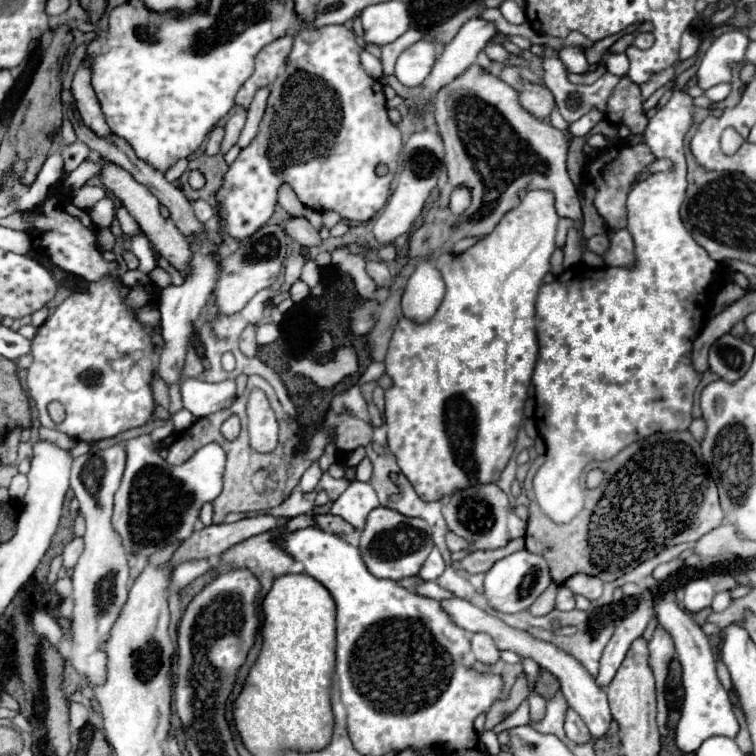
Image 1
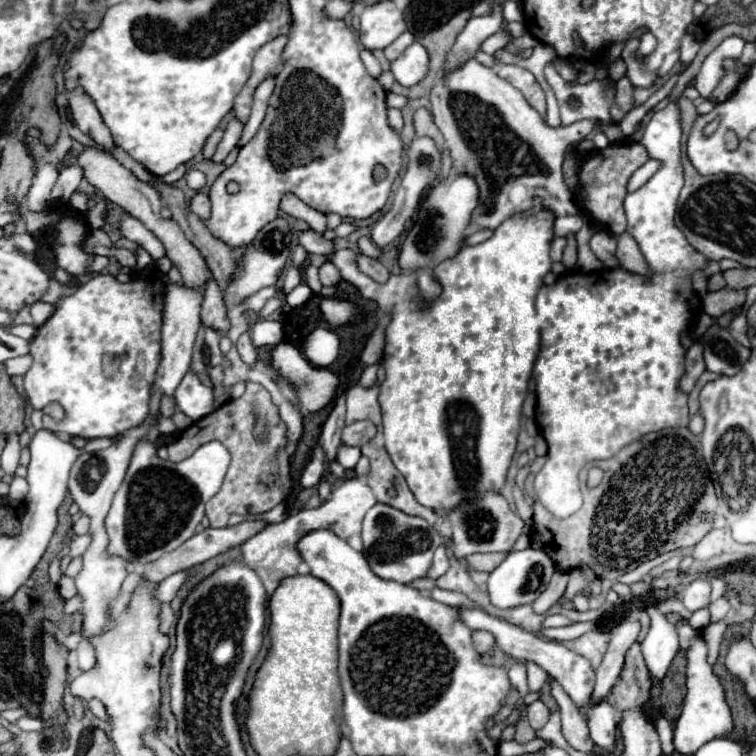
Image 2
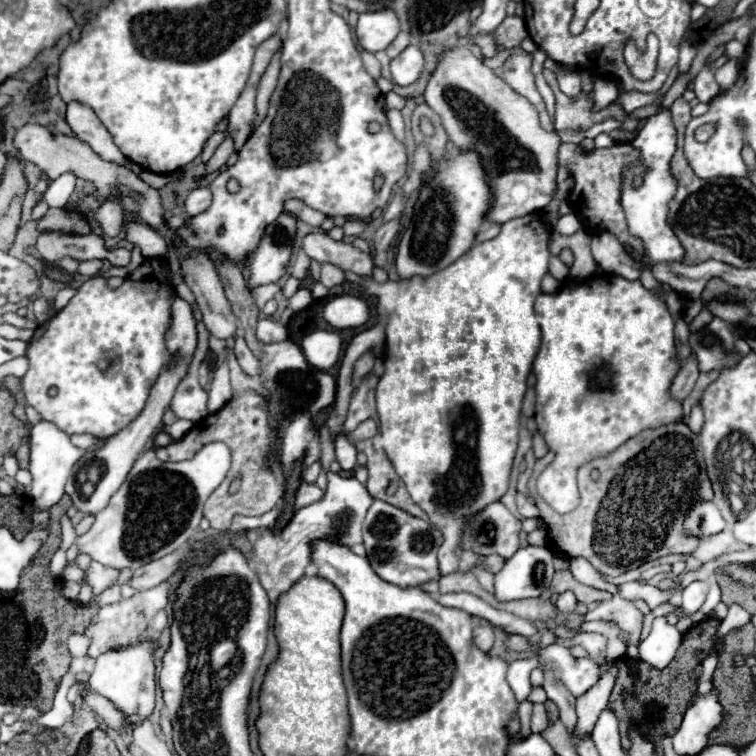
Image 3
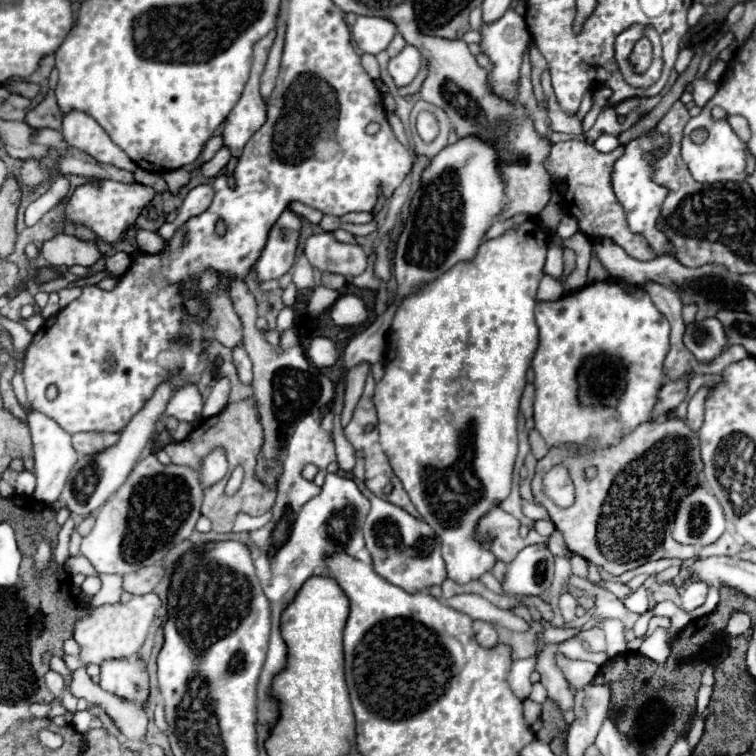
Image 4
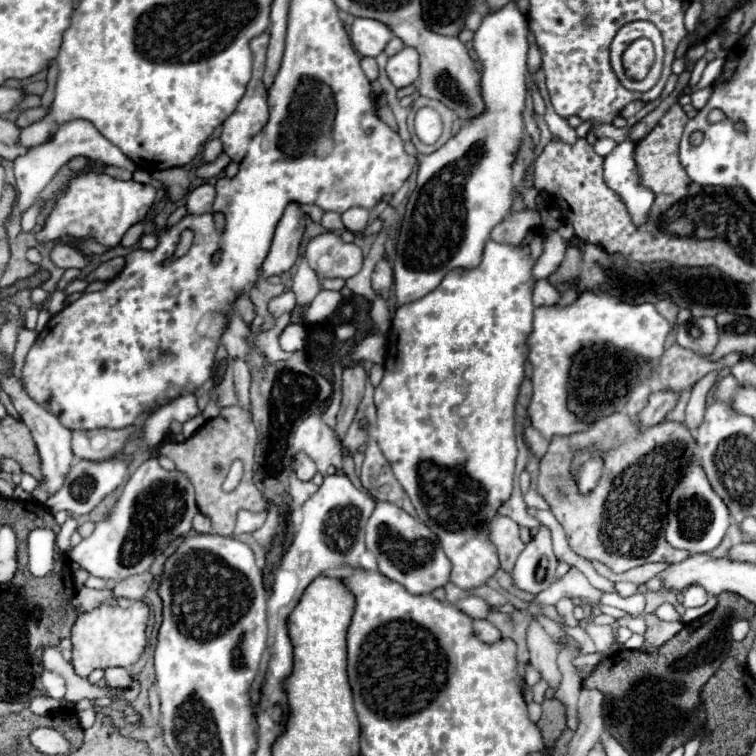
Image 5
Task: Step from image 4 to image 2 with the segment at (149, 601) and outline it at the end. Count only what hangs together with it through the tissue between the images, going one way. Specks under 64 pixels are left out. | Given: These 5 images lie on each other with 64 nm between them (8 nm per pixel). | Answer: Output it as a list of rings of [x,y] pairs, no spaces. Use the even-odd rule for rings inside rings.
[[[180,570],[180,572],[170,574],[166,580],[162,580],[162,582],[158,584],[158,588],[156,588],[156,598],[158,598],[162,604],[164,604],[164,602],[170,602],[188,578],[190,578],[190,572],[188,572],[188,570]]]

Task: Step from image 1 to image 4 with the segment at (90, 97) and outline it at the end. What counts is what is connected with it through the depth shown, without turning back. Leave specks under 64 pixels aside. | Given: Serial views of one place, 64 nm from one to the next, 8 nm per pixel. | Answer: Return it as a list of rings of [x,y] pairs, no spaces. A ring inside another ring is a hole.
[[[70,110],[62,122],[62,134],[70,146],[88,152],[100,162],[114,164],[130,172],[136,170],[136,164],[110,140],[106,130],[86,112]]]

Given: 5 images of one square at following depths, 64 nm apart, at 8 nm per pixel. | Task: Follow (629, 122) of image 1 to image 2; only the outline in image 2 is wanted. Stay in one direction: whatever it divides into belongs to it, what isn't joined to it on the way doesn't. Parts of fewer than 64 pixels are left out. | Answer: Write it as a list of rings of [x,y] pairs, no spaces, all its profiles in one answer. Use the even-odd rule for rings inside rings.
[[[624,76],[616,82],[616,102],[610,108],[612,122],[622,120],[632,110],[632,104],[634,104],[634,86],[630,84],[628,76]]]

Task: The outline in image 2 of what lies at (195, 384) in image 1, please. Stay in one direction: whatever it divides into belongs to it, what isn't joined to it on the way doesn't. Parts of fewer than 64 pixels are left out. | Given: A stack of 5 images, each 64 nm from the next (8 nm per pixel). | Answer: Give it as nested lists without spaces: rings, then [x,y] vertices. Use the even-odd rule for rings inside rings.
[[[188,372],[184,376],[180,386],[176,388],[174,398],[176,398],[176,410],[188,414],[194,422],[216,410],[214,388],[202,384],[194,372]]]

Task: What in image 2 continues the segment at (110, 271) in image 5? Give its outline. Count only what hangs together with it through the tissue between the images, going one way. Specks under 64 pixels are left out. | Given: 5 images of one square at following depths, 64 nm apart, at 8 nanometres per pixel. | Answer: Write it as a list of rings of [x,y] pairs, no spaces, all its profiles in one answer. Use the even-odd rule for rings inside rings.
[[[112,248],[112,256],[118,258],[118,262],[120,262],[122,266],[126,266],[126,268],[134,268],[134,266],[136,266],[136,256],[134,256],[134,252],[130,252],[130,250]]]

